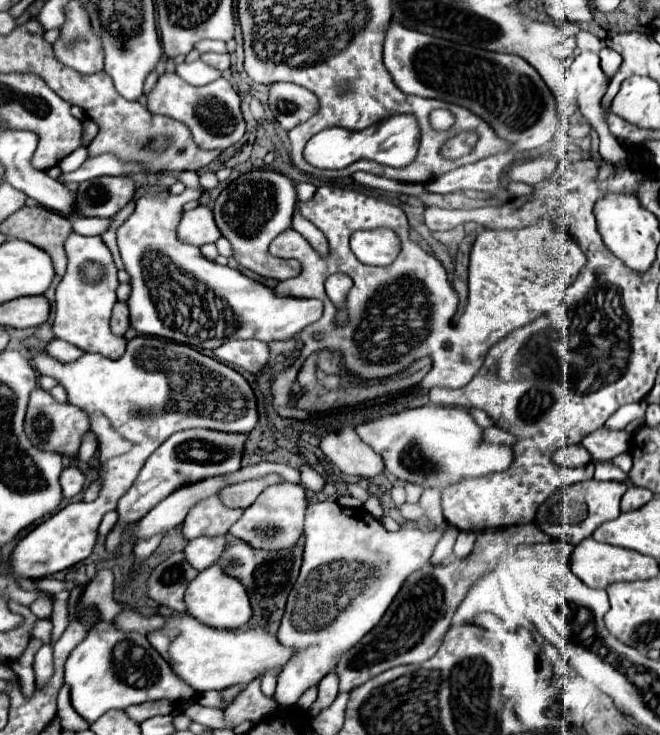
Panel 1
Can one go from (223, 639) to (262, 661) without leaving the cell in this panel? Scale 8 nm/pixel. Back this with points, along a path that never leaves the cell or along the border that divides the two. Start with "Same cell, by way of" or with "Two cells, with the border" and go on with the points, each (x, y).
Same cell, by way of (243, 652)

